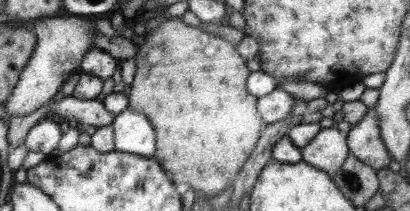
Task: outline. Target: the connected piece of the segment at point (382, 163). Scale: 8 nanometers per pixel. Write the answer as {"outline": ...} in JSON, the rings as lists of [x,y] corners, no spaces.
{"outline":[[[367,107],[363,119],[351,125],[346,133],[349,152],[359,161],[373,166],[376,171],[389,167],[390,155],[380,136],[378,113],[374,107]]]}

